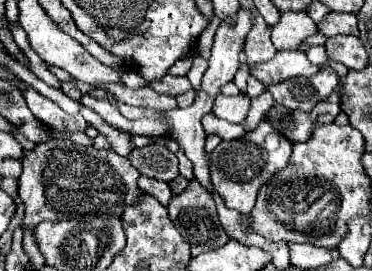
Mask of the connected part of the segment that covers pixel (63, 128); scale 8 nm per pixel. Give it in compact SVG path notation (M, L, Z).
M20 82L20 92L28 104L28 108L32 110L32 114L42 120L46 126L50 126L54 132L86 132L88 124L86 120L76 114L66 114L58 104L54 104L52 100L44 98L42 94L38 94L32 86Z

